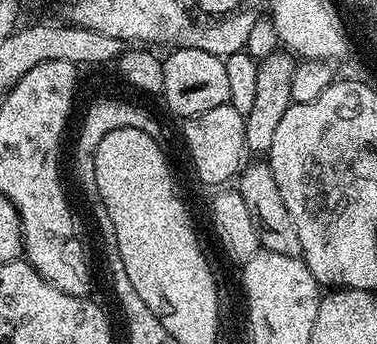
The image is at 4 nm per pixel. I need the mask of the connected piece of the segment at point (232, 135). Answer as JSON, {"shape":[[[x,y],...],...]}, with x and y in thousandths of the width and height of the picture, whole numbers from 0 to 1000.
{"shape":[[[599,302],[581,314],[560,314],[515,343],[488,346],[485,366],[491,436],[501,445],[501,471],[512,480],[525,523],[544,541],[576,541],[565,547],[615,532],[637,509],[655,459],[650,337],[623,326],[618,308]]]}

